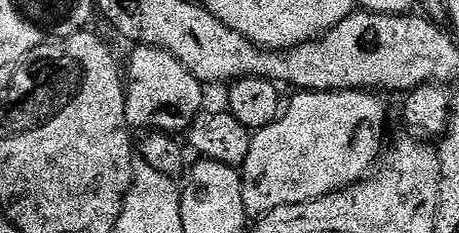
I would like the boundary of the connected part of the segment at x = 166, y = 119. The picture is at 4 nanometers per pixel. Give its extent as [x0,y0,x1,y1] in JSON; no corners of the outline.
[125,45,204,136]

